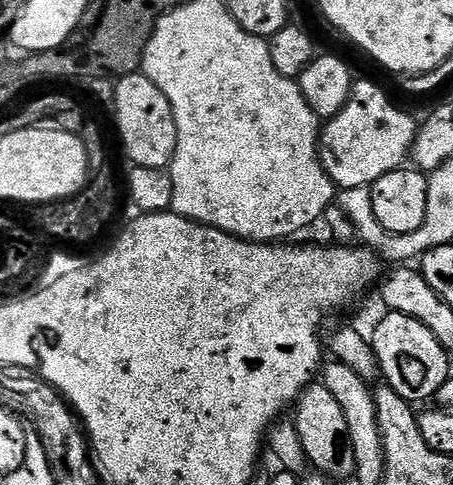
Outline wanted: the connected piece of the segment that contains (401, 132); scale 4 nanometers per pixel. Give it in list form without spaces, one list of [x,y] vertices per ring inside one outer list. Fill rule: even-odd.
[[[356,79],[351,97],[336,116],[322,125],[319,161],[336,189],[370,189],[385,174],[404,167],[415,144],[417,120],[402,112],[371,80]]]

